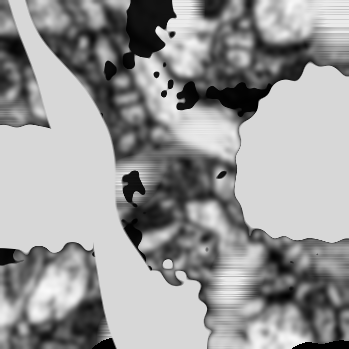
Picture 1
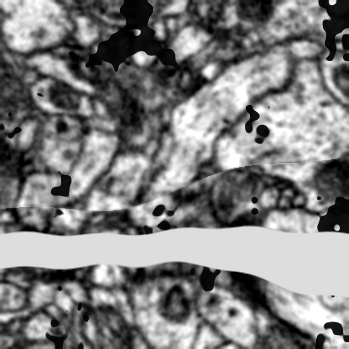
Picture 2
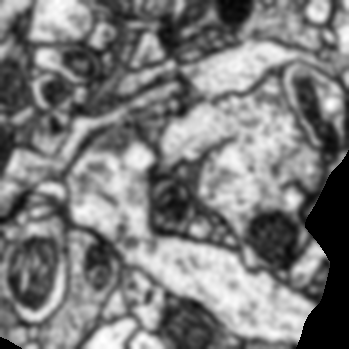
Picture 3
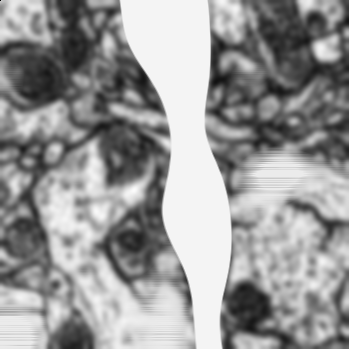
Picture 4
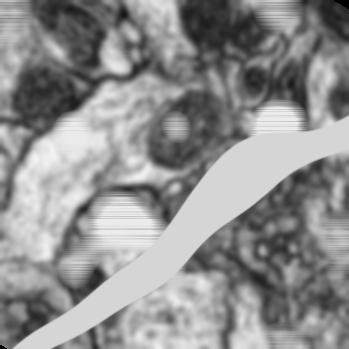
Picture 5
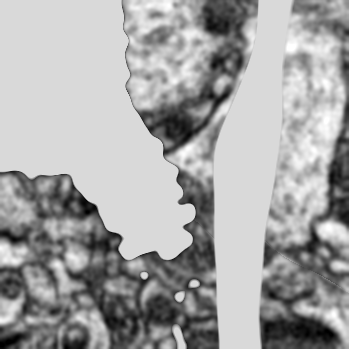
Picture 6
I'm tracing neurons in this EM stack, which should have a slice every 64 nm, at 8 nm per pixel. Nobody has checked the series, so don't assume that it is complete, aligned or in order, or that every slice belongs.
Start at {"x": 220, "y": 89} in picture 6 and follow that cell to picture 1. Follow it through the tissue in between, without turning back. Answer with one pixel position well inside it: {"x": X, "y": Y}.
{"x": 241, "y": 59}

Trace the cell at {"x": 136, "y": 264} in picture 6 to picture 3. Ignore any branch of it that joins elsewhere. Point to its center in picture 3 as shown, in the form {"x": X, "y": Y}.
{"x": 80, "y": 94}

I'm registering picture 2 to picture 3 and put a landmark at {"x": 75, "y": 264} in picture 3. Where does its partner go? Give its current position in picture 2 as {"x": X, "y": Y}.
{"x": 152, "y": 325}

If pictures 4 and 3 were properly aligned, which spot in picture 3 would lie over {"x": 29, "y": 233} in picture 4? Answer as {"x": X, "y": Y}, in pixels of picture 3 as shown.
{"x": 98, "y": 259}

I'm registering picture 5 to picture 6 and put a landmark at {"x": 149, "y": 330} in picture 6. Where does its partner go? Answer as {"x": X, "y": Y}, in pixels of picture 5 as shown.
{"x": 273, "y": 64}

